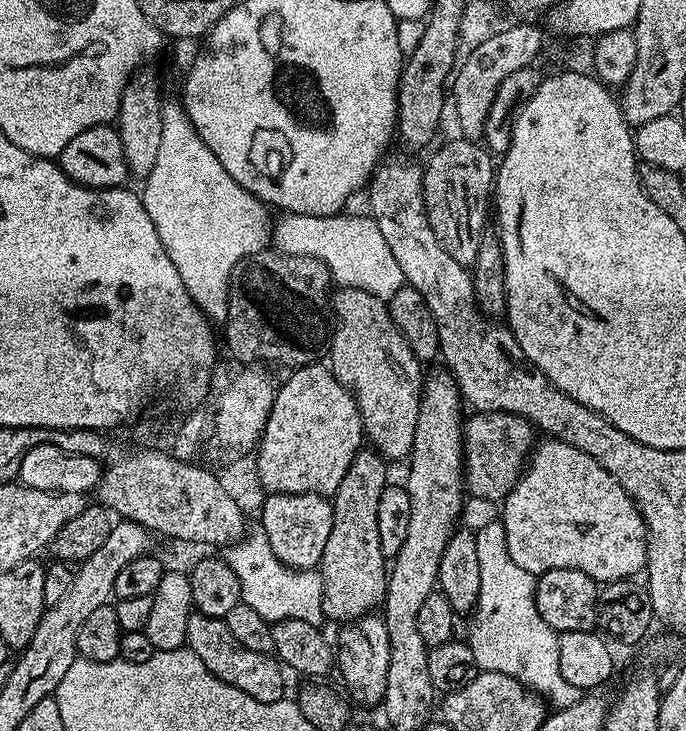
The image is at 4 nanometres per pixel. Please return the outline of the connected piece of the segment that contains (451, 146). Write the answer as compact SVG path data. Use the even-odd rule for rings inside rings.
M455 138L449 144L444 144L428 160L428 165L423 165L424 178L424 205L426 214L430 218L430 226L442 242L446 254L454 258L454 262L470 266L474 258L478 258L478 246L482 234L486 230L484 219L490 216L490 197L494 192L494 156L487 147L473 142L467 138Z

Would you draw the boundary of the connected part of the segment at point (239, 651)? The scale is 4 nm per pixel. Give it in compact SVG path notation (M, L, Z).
M193 611L190 622L186 622L186 638L188 639L186 647L194 654L198 654L206 670L222 678L222 682L234 686L242 694L250 694L250 698L258 702L278 702L285 699L286 672L280 661L271 655L263 656L254 650L246 650L246 646L242 646L242 642L238 642L234 634L230 634L230 626L226 626L223 618Z

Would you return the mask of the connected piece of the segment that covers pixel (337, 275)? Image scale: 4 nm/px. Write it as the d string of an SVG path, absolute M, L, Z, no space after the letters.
M314 214L281 215L275 221L271 243L275 251L285 252L291 256L318 258L328 267L337 285L346 288L366 290L366 294L374 294L374 298L385 302L394 298L398 290L405 287L402 266L390 254L390 246L386 246L386 238L382 238L382 230L378 230L371 215L364 216L315 216Z

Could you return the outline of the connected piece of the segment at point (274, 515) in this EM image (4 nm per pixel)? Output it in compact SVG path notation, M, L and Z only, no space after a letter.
M277 492L263 497L264 505L260 508L259 527L270 542L270 550L286 566L301 570L312 570L319 565L322 550L326 550L326 538L334 522L332 501L317 492L306 494L278 494Z

